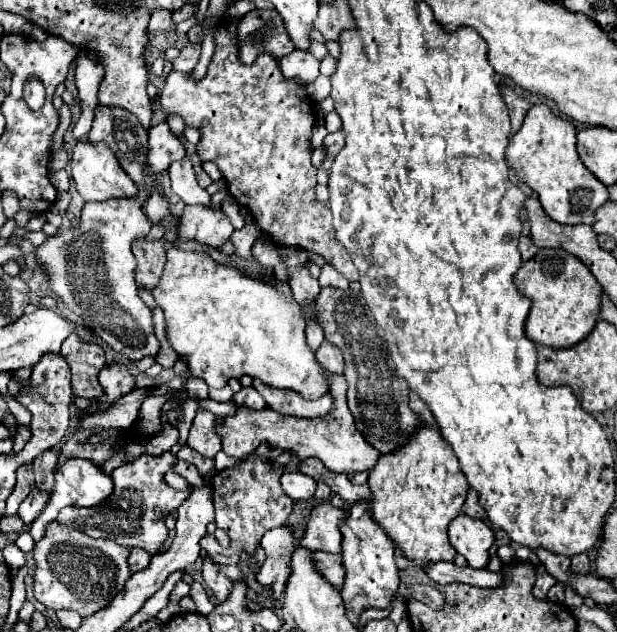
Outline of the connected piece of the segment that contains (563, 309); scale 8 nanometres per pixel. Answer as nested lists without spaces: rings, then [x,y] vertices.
[[[539,249],[537,255],[517,271],[515,285],[519,293],[525,293],[533,301],[525,323],[525,333],[533,343],[567,349],[577,345],[577,341],[581,343],[599,321],[601,285],[575,255],[563,249]]]

